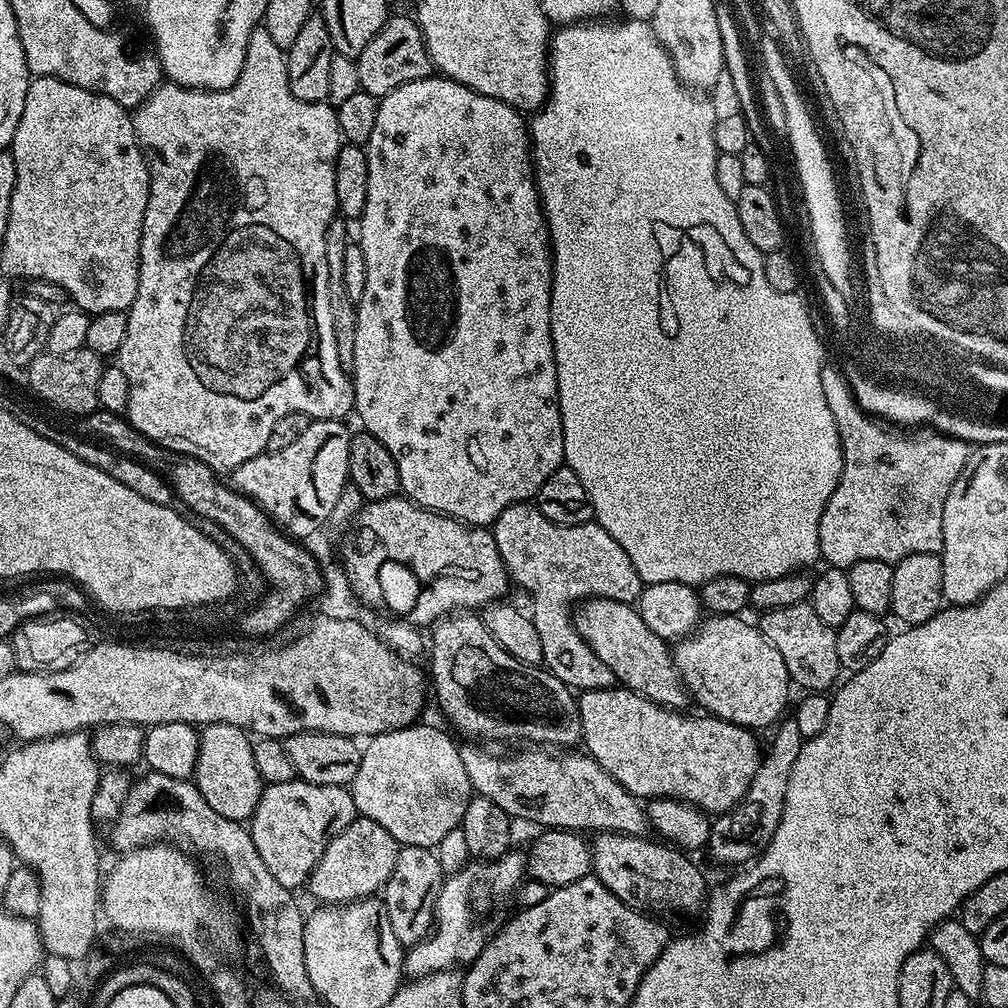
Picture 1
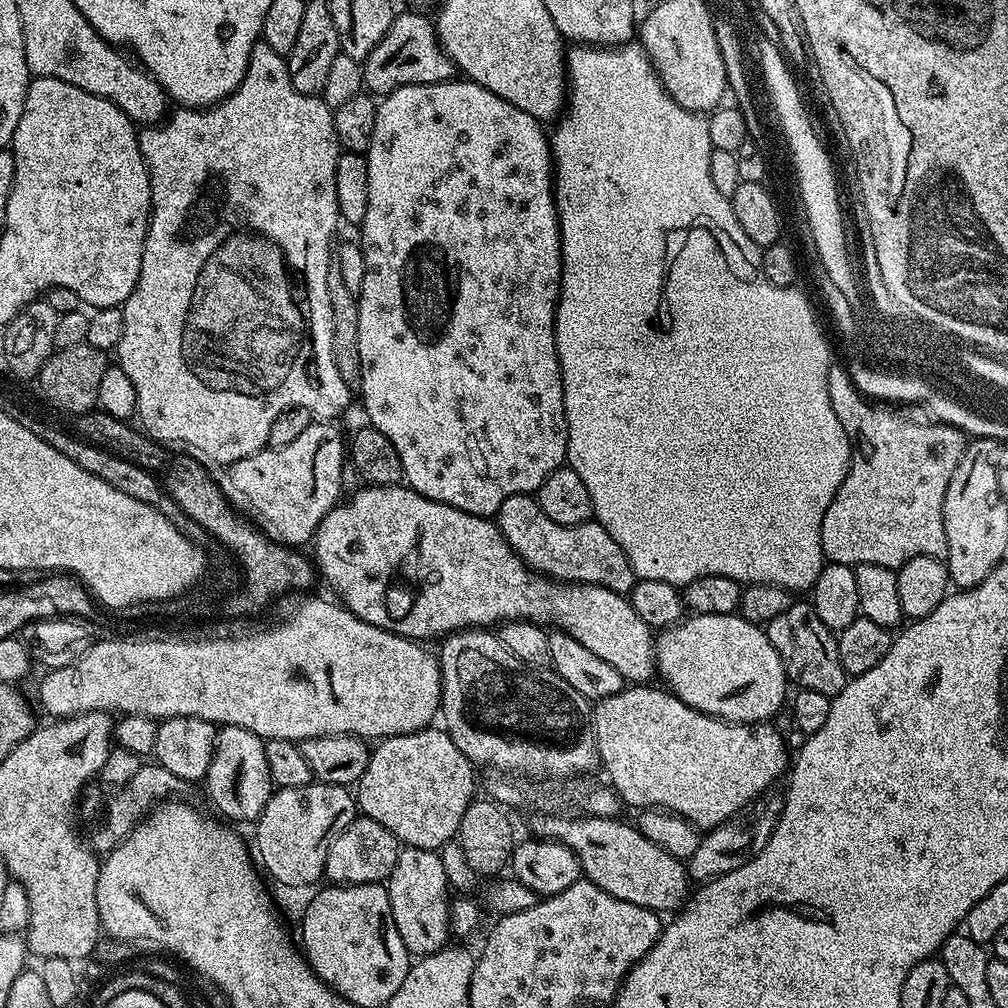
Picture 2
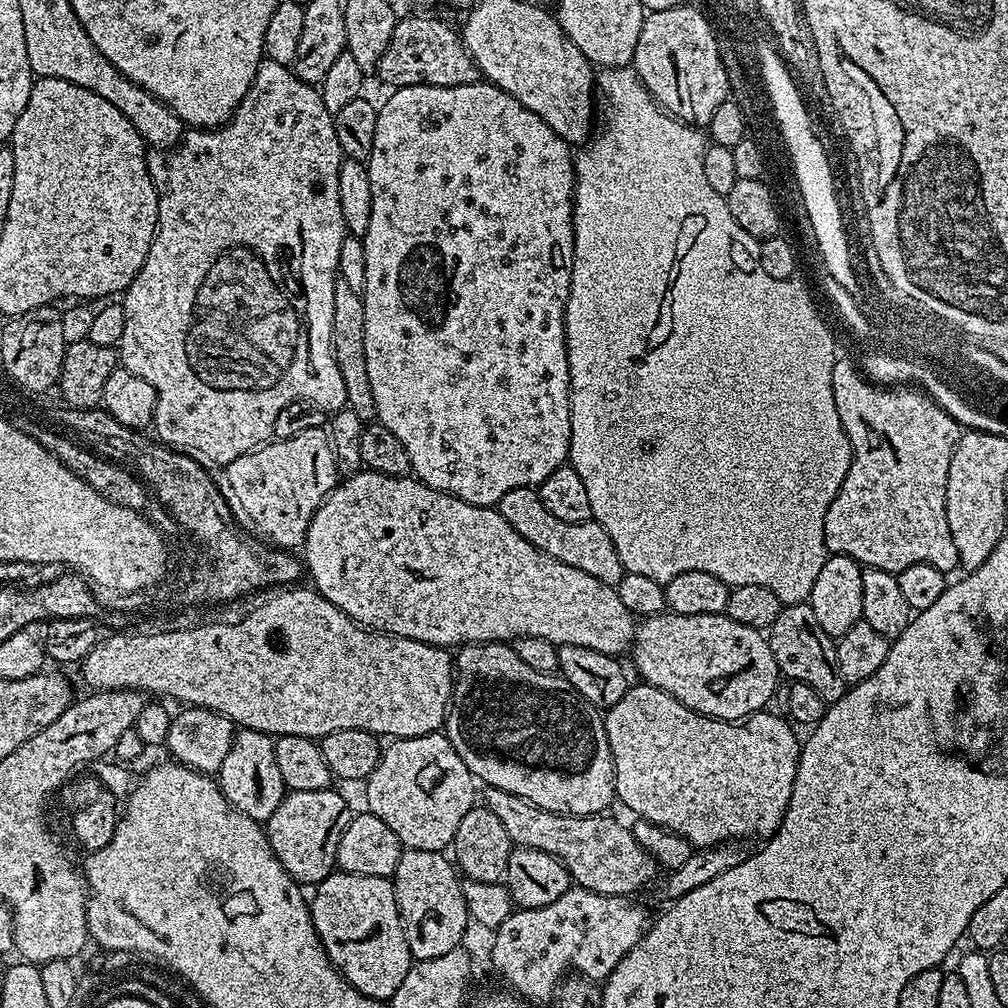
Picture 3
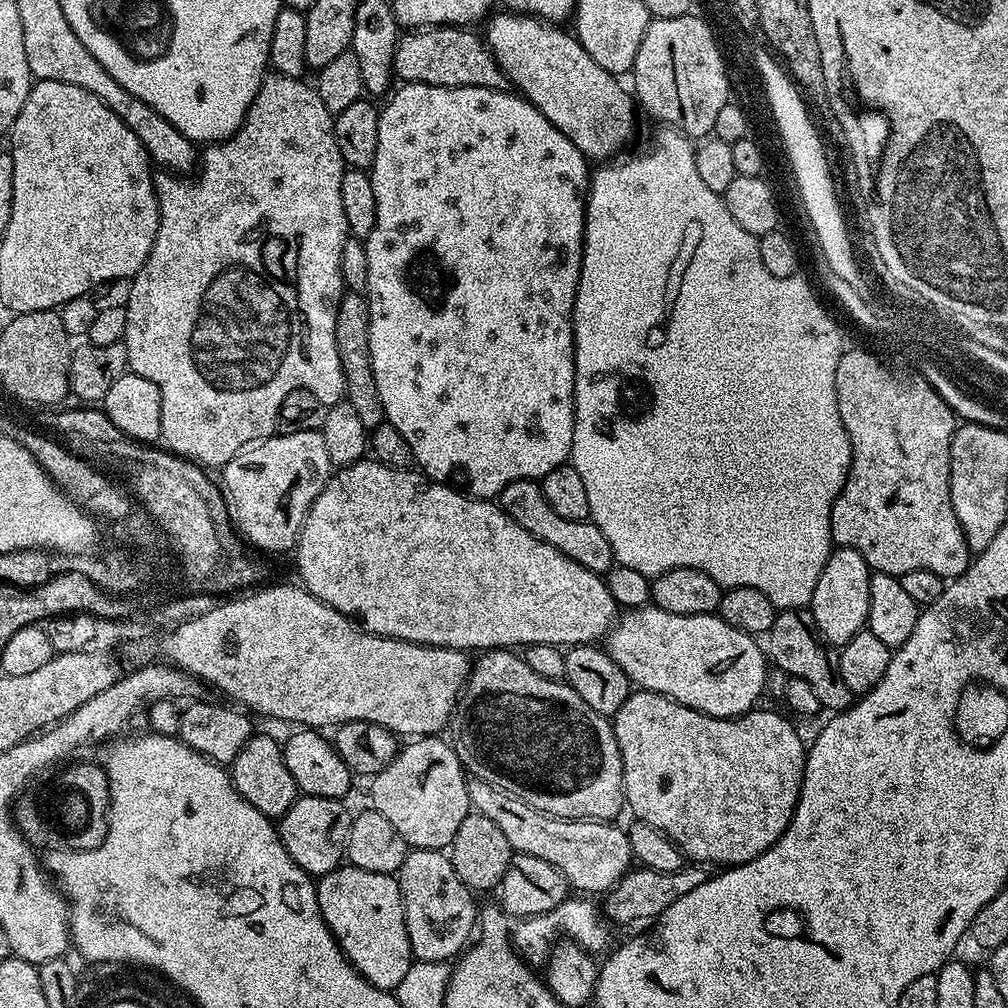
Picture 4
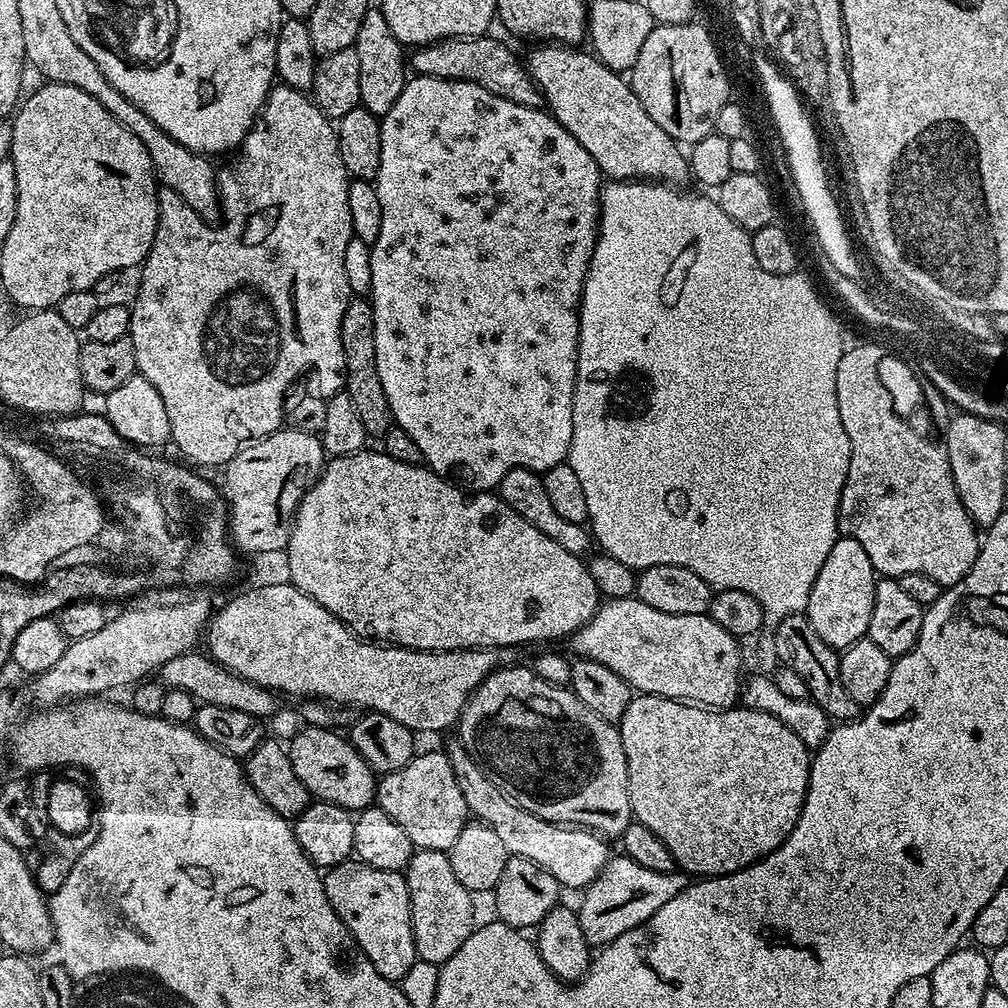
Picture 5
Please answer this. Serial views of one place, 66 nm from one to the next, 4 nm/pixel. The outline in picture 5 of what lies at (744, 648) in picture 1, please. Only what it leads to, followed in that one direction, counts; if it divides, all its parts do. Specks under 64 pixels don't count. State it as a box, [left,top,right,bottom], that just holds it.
[570,595,742,710]

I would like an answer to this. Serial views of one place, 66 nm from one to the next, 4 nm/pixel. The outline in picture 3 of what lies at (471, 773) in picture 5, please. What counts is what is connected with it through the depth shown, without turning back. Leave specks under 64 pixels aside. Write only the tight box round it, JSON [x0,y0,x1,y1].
[483,788,658,897]

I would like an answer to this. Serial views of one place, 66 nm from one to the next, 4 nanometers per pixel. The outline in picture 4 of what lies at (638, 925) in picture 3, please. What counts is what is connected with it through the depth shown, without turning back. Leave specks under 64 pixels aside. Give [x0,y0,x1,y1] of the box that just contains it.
[511,898,610,966]

